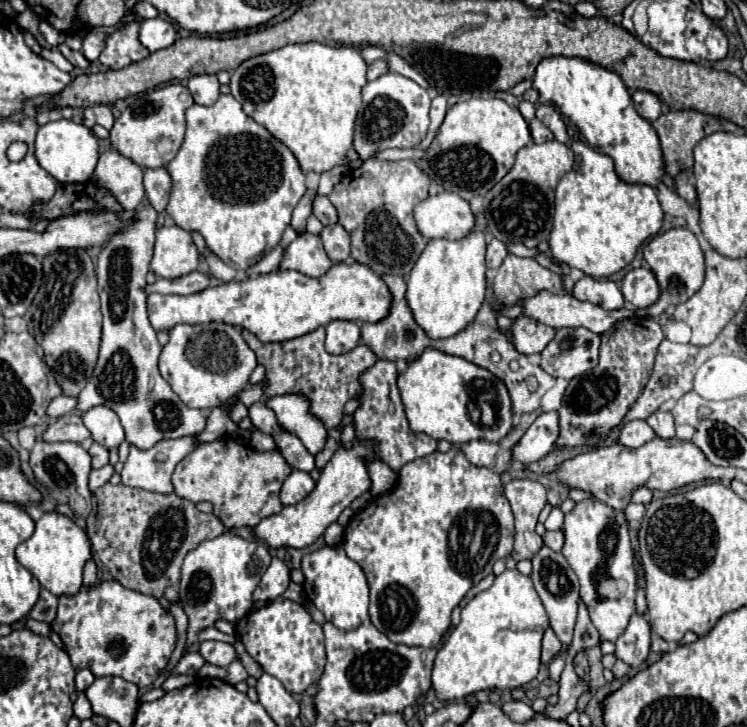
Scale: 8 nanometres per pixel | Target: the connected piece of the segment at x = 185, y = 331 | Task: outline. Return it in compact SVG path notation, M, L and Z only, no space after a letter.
M226 322L208 324L176 324L170 330L170 340L160 354L160 374L178 394L178 398L198 410L210 410L244 390L256 356L244 342L240 328Z

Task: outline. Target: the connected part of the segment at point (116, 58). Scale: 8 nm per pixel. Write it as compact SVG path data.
M134 18L106 38L104 50L98 58L98 62L104 68L120 70L120 68L126 68L128 64L140 62L140 60L150 56L150 52L138 40L140 24L142 24L142 20Z

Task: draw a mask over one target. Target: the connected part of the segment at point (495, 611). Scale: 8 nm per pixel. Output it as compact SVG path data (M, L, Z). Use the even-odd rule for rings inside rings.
M504 570L494 578L492 586L478 596L474 596L466 608L462 608L462 622L454 628L448 642L438 650L432 670L432 688L440 700L460 700L478 690L512 690L528 684L536 678L540 670L540 650L542 636L548 630L548 614L546 608L530 580L530 576L514 570Z

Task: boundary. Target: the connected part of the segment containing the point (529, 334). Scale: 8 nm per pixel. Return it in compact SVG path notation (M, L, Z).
M520 316L514 322L514 330L512 330L512 340L516 350L520 350L522 354L536 354L542 352L544 346L548 342L552 342L552 338L556 336L556 330L550 326L544 326L528 316Z

